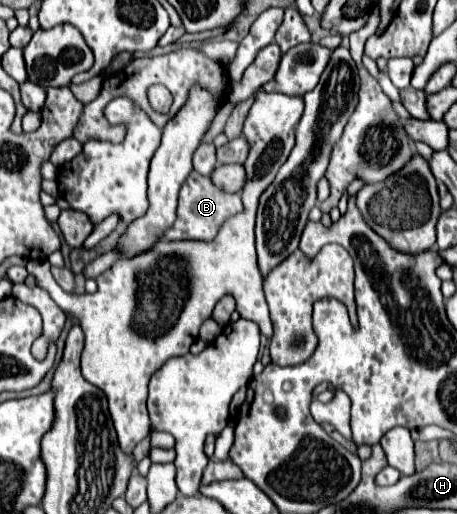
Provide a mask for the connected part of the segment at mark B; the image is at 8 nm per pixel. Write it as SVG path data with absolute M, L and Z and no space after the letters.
M191 172L187 176L187 182L183 182L179 192L179 208L177 208L177 220L175 226L165 232L163 238L167 240L213 240L223 226L223 222L235 214L243 212L241 194L229 194L223 192L213 184L209 176L201 176L199 172Z

